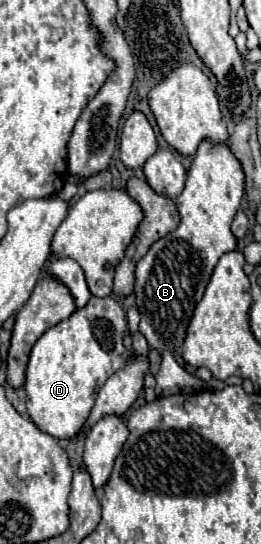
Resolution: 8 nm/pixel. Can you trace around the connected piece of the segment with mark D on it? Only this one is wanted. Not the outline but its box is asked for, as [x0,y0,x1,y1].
[26,297,128,439]

